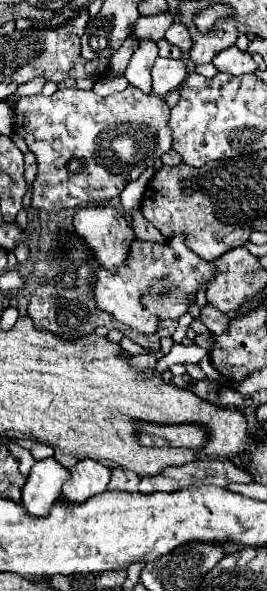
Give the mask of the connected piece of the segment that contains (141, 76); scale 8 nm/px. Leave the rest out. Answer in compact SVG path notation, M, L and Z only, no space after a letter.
M140 42L138 50L134 52L134 56L130 58L130 64L124 72L124 78L138 86L142 92L152 90L152 78L150 78L150 70L154 66L154 60L158 58L158 48L154 42Z

